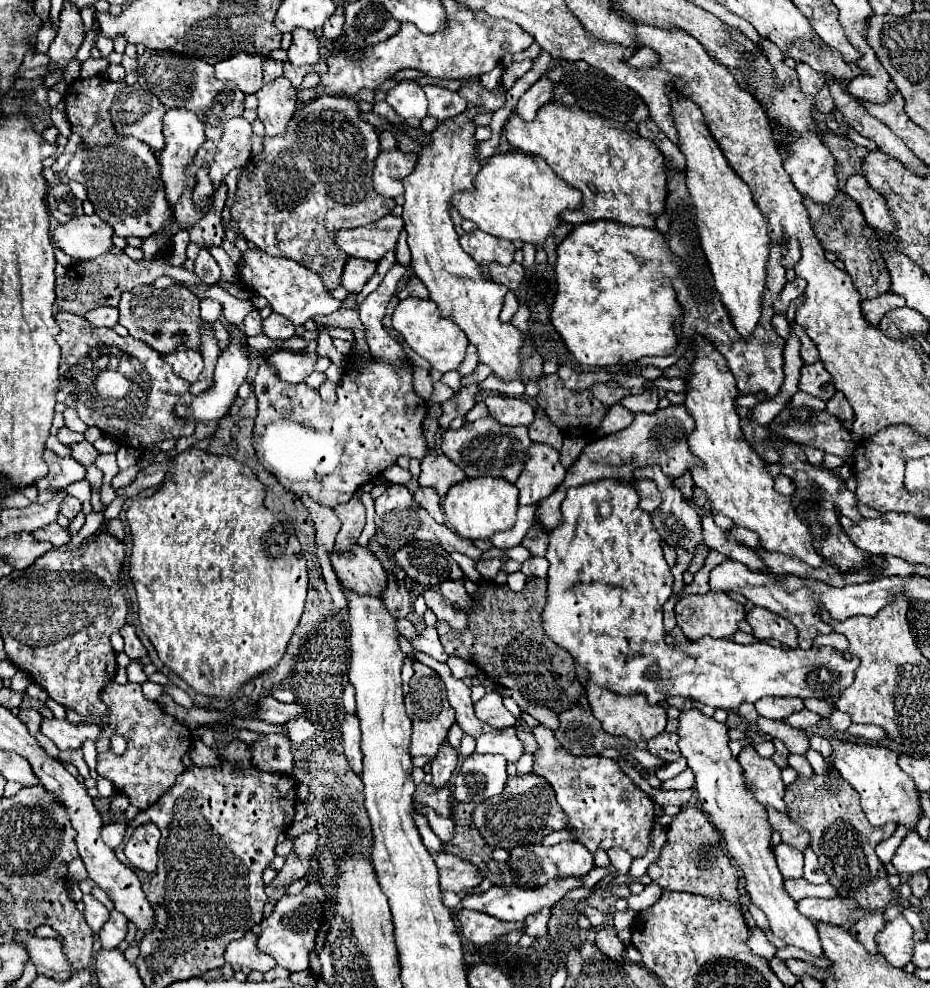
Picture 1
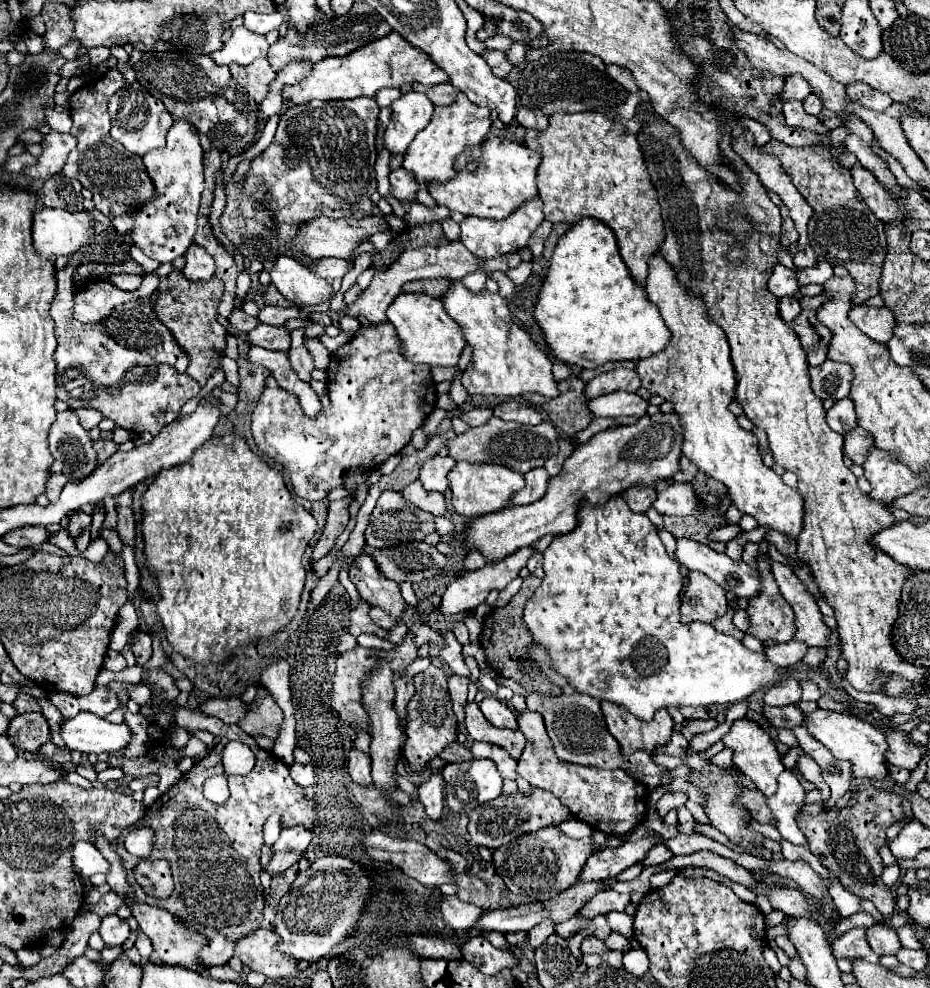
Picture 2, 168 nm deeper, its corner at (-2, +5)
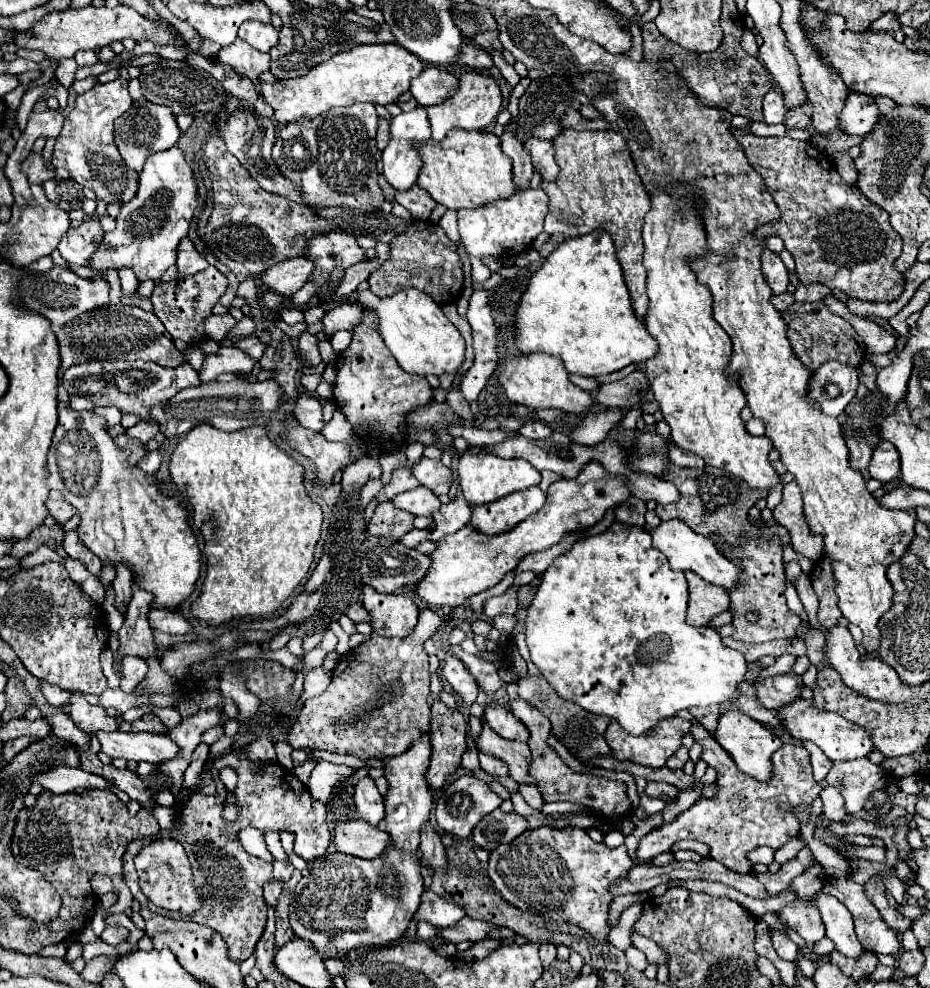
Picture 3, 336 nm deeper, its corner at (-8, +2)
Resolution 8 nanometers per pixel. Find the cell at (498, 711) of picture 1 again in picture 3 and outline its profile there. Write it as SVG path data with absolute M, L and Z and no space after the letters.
M496 705L496 707L486 707L486 719L488 725L494 733L498 733L502 739L512 739L512 741L528 741L530 731L528 727L516 719L508 709Z

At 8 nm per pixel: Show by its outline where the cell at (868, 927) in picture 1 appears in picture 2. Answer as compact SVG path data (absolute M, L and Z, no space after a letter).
M852 928L844 932L832 942L832 950L836 958L862 958L872 964L876 964L880 958L866 942L866 928Z

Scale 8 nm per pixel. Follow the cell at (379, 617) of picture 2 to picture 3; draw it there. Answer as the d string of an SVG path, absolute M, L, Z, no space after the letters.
M352 603L352 605L348 605L348 609L344 611L354 623L360 623L360 621L370 621L370 615L368 615L368 611L362 607L362 603Z

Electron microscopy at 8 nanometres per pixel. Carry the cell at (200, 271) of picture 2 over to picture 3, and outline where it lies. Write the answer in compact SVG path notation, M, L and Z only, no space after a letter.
M182 239L178 245L178 255L176 255L176 269L178 275L196 275L198 271L204 271L208 267L206 259L194 249L190 239Z

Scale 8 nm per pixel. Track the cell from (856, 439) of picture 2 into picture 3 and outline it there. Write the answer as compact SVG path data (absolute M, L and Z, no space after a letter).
M890 441L878 443L878 451L872 453L868 471L874 479L882 483L888 483L900 475L900 455Z

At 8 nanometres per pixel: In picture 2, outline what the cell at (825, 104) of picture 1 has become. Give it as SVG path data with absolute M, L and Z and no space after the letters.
M816 94L808 96L808 98L804 100L804 110L806 110L808 114L812 114L812 116L818 116L818 114L822 112L822 100L820 100Z

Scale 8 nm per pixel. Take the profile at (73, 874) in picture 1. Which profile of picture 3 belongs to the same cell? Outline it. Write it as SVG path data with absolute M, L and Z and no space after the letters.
M94 875L94 879L92 879L92 889L94 889L98 895L104 895L104 893L114 891L114 885L112 885L112 879L106 877L106 875Z

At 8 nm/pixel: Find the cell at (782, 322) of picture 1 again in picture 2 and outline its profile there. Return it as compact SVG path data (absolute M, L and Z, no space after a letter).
M790 296L790 298L780 298L778 302L778 310L780 310L780 316L786 324L790 324L798 314L800 314L800 304L798 304L798 298Z

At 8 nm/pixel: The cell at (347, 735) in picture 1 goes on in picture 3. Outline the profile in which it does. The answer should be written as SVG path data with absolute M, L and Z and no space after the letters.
M364 777L354 787L354 805L358 817L370 825L378 825L384 819L384 797L378 793L374 779Z

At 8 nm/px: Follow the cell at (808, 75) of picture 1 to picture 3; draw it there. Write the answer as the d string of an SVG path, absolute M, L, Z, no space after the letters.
M770 91L766 93L764 101L762 101L762 111L764 111L764 123L766 125L776 125L782 123L784 115L786 115L786 107L782 103L782 91Z

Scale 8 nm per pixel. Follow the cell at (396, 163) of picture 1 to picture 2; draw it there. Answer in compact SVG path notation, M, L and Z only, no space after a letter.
M404 168L390 170L390 192L394 198L414 200L416 190L418 190L418 184L412 180L412 174L408 174Z

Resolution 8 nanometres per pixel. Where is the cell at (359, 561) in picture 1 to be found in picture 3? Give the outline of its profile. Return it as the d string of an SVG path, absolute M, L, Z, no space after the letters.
M362 589L362 605L370 613L370 627L382 637L406 637L418 621L418 607L406 595L378 595Z

